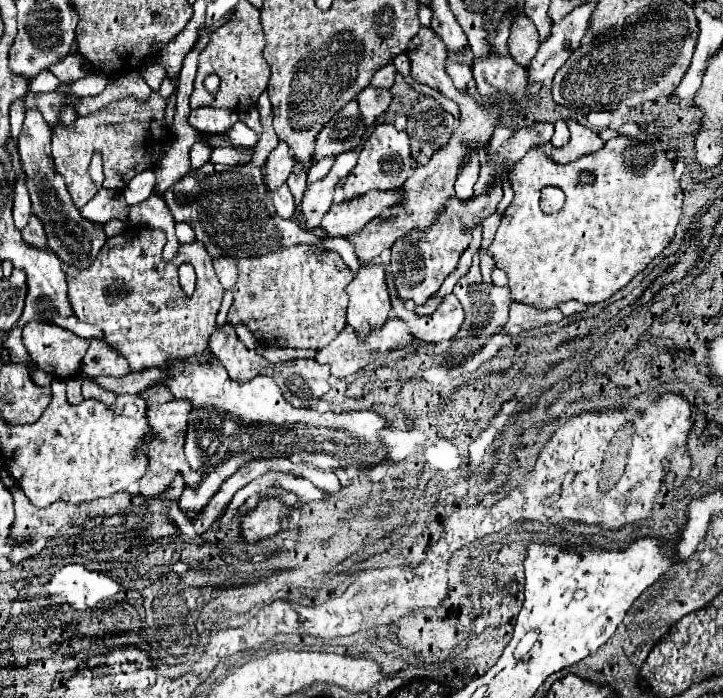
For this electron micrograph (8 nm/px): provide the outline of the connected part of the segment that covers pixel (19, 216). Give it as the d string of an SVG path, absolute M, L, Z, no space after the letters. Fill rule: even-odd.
M17 181L15 183L15 203L13 203L13 219L15 219L15 227L23 229L29 221L31 215L31 199L27 193L25 183Z

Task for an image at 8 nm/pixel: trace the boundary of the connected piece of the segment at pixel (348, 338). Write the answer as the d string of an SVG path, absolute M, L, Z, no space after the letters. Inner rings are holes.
M387 319L377 331L369 331L369 335L365 339L361 339L361 335L357 335L357 331L351 331L351 333L341 331L341 335L337 335L337 339L329 347L325 347L323 351L317 353L317 361L327 363L331 367L333 377L349 377L351 373L355 373L357 369L361 369L369 361L373 361L379 353L407 345L411 341L411 337L413 335L405 323L401 323L399 319Z

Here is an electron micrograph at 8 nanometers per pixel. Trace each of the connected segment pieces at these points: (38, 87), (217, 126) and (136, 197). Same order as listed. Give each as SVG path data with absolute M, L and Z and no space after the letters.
M41 71L41 73L31 81L31 87L29 87L29 89L35 91L35 93L47 93L47 91L55 91L57 85L59 85L59 79L57 79L53 73Z
M199 107L191 111L187 117L187 123L201 133L227 133L237 121L237 111L217 107Z
M145 169L143 173L135 175L129 181L129 187L125 187L125 191L123 191L125 201L127 203L141 203L141 201L145 201L153 193L153 183L155 183L153 169Z

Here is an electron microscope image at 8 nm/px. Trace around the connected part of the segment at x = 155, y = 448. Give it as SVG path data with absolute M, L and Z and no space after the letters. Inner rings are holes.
M155 385L151 389L145 389L141 393L141 397L147 401L147 417L149 417L149 425L151 425L151 435L147 437L149 467L147 467L147 473L141 477L141 493L145 497L159 495L173 481L175 473L183 473L183 479L187 485L199 483L201 475L189 467L185 453L183 453L183 441L185 441L189 411L191 411L189 401L187 399L177 401L165 385Z

